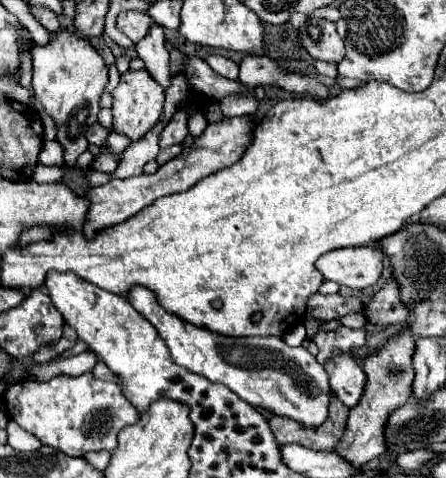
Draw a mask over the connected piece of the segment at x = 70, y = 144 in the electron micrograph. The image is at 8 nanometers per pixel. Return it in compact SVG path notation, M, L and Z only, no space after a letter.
M60 31L52 35L46 45L36 45L32 49L32 59L34 59L32 85L38 101L54 117L58 125L58 143L64 147L64 161L66 161L64 167L46 167L38 163L38 167L34 169L32 181L58 183L64 171L74 167L76 159L88 149L84 135L88 127L96 123L96 117L100 111L98 101L108 83L108 67L104 65L102 57L86 37L70 31Z

